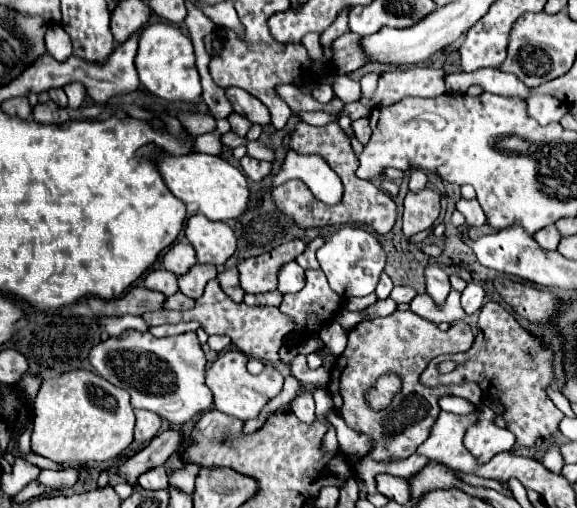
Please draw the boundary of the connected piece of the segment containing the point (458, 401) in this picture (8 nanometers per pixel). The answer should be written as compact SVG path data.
M443 396L439 400L439 406L441 406L441 410L453 412L453 414L471 414L475 410L475 406L469 400L459 398L459 396Z

